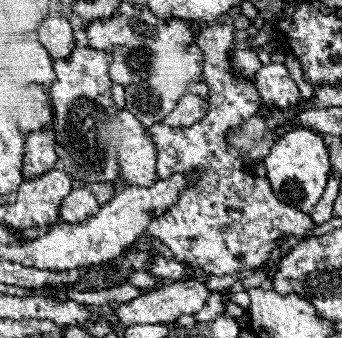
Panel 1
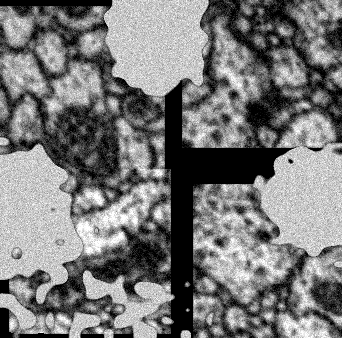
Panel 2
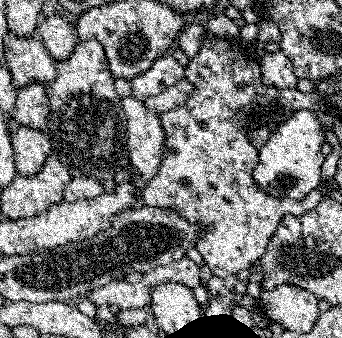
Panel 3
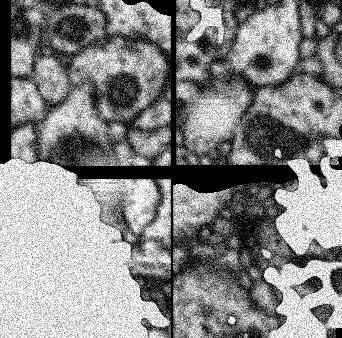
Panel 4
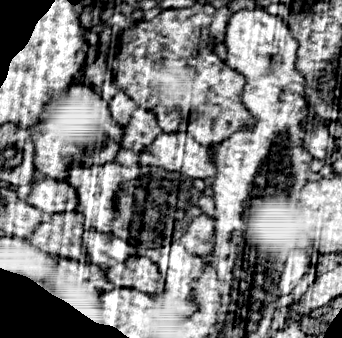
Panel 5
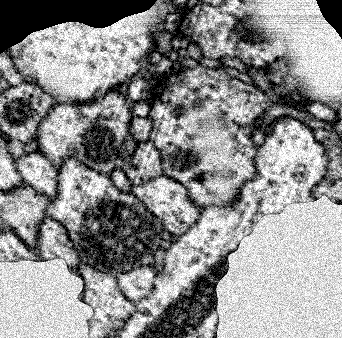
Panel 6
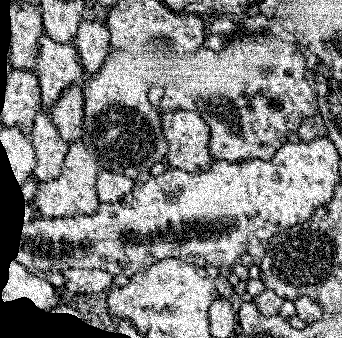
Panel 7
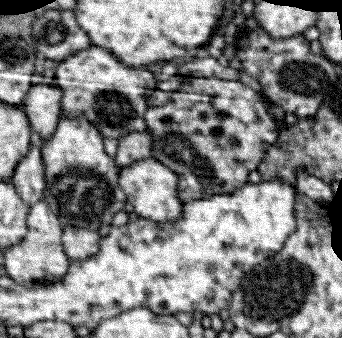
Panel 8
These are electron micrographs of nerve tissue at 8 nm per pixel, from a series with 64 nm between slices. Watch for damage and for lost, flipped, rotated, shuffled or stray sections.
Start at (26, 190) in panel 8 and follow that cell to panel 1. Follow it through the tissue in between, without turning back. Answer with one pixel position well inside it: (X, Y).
(34, 114)

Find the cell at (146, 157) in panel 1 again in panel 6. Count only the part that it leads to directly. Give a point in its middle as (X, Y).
(164, 197)

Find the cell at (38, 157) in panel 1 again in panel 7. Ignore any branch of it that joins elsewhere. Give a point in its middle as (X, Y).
(50, 149)

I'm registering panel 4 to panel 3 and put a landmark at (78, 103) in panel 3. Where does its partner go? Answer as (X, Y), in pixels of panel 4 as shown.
(69, 138)

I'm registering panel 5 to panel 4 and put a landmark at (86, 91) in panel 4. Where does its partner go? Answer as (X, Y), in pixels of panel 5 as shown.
(72, 165)

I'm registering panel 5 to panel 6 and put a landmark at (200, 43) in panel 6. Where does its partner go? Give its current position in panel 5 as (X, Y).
(122, 3)

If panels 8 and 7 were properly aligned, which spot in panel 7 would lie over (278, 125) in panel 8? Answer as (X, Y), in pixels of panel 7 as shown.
(322, 90)

